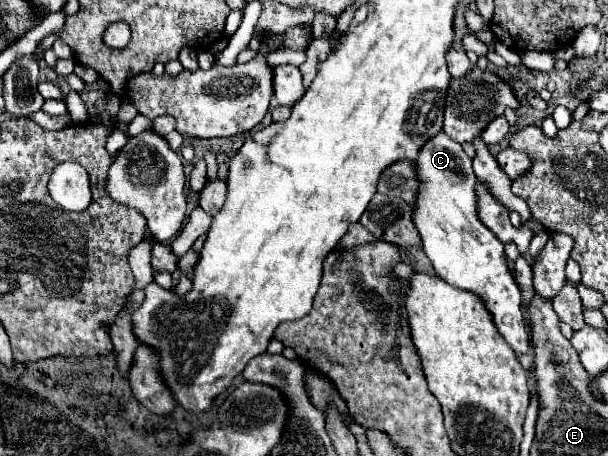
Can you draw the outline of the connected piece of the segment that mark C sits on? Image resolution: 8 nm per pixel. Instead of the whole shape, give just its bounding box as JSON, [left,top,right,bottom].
[412,131,530,353]

